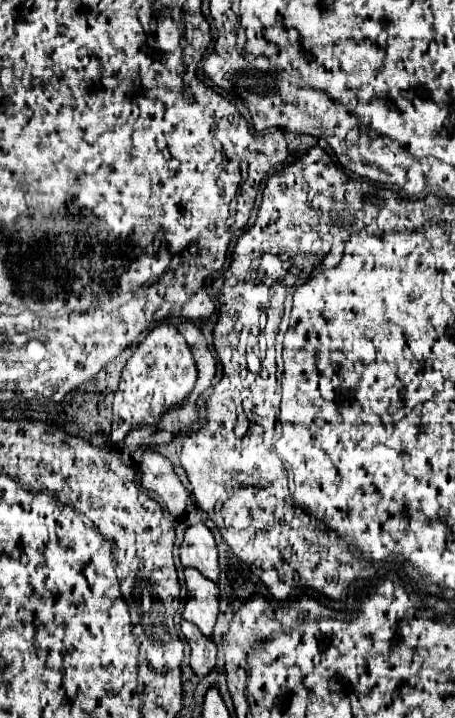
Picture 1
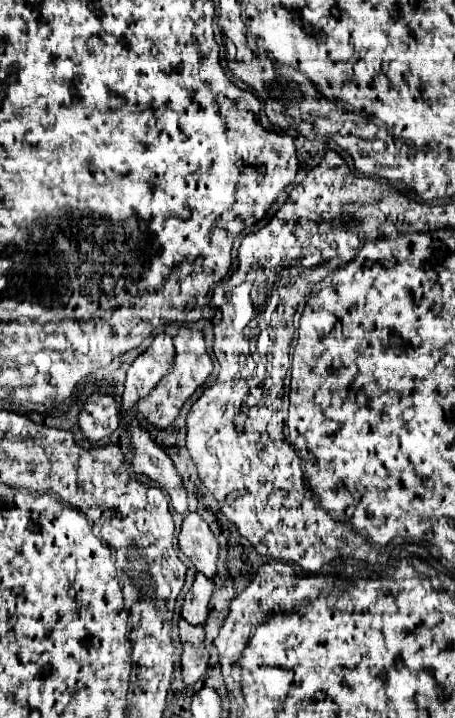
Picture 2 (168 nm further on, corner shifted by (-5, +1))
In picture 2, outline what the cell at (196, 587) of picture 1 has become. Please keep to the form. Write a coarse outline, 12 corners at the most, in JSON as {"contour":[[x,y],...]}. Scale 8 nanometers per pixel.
{"contour":[[197,574],[185,594],[181,616],[203,624],[209,616],[213,582]]}

